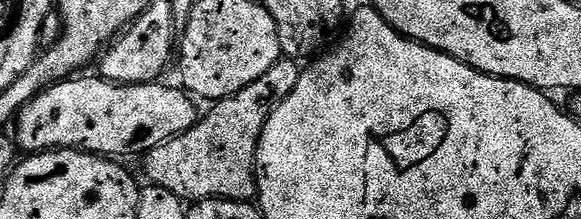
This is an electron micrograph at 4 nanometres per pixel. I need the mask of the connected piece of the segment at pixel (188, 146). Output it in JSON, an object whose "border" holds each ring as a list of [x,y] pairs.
{"border":[[[282,58],[258,82],[246,90],[217,100],[190,130],[143,153],[144,176],[148,184],[170,190],[179,200],[242,200],[252,202],[256,195],[256,155],[258,142],[270,114],[298,86],[302,68],[297,61]]]}

